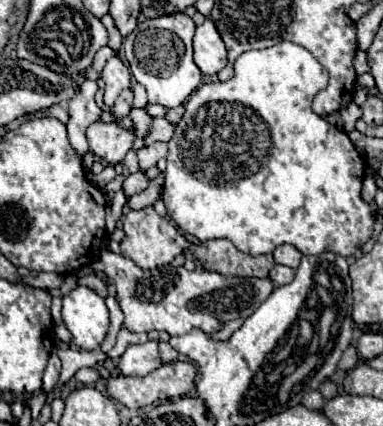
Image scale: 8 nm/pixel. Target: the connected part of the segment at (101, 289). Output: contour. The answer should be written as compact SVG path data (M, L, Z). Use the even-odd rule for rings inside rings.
M87 275L87 277L81 277L79 279L79 285L85 285L85 287L89 287L89 289L93 289L97 295L101 295L101 297L107 297L109 293L107 293L107 285L97 277L97 275Z

